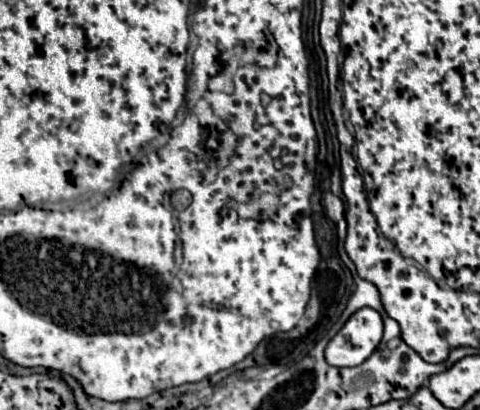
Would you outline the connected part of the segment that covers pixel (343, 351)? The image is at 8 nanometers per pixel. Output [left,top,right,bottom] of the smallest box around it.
[326,309,382,367]

